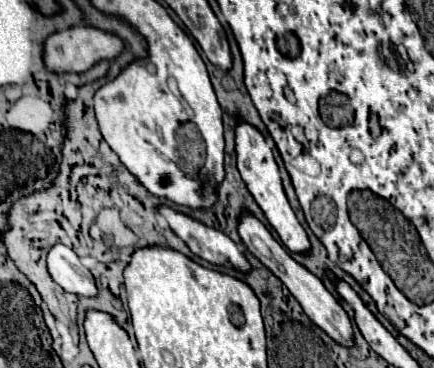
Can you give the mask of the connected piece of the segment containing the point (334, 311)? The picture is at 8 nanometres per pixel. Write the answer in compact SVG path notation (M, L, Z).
M244 210L238 218L238 236L242 240L242 244L276 276L284 282L284 286L290 290L290 294L300 302L300 306L304 308L304 312L308 314L308 318L320 326L332 340L336 340L342 346L352 346L352 324L348 314L344 312L344 308L338 304L338 300L326 290L324 282L314 276L310 270L306 270L302 264L298 264L284 246L280 246L274 236L268 232L268 228L248 210Z

